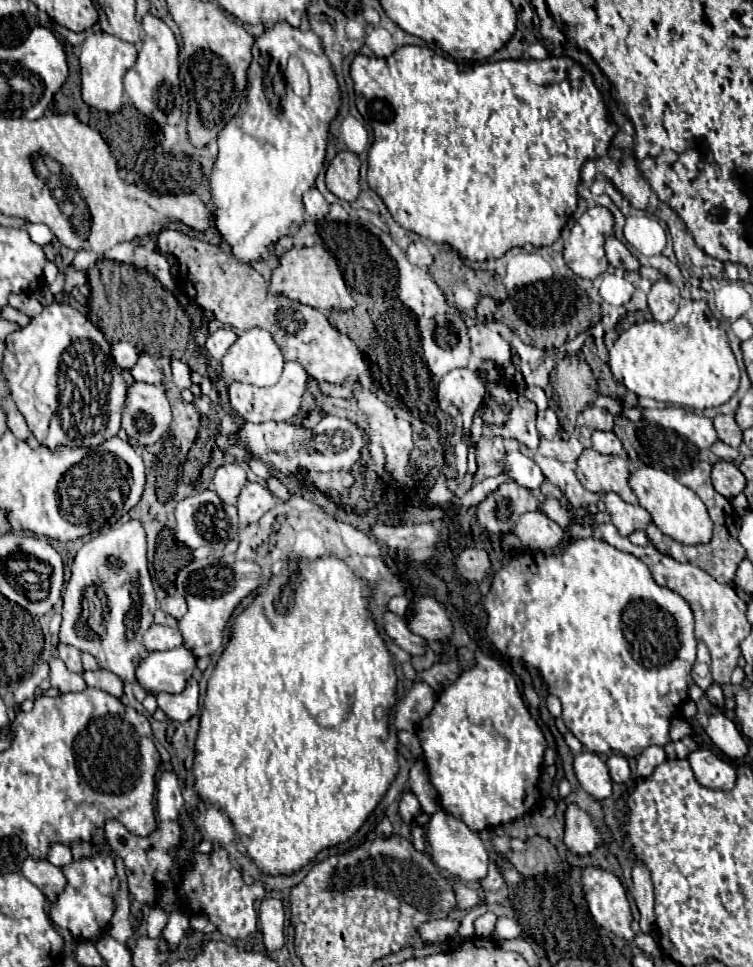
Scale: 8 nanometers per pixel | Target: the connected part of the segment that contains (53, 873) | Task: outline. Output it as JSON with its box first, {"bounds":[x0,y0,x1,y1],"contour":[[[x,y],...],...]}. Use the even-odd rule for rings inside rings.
{"bounds":[22,858,66,902],"contour":[[[26,858],[22,864],[22,874],[28,878],[50,902],[60,894],[60,890],[66,886],[66,878],[60,868],[50,864],[48,860],[36,860]]]}

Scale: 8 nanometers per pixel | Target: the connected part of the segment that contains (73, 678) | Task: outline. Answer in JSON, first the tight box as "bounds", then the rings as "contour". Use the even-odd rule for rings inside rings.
{"bounds":[50,658,86,692],"contour":[[[60,658],[50,660],[50,684],[52,688],[58,688],[60,692],[82,692],[86,688],[86,682],[80,674],[70,672]]]}

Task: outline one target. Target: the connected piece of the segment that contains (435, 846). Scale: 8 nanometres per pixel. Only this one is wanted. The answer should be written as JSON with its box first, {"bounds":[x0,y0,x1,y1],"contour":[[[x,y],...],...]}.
{"bounds":[428,808,488,882],"contour":[[[438,808],[428,822],[428,842],[430,842],[430,854],[432,860],[438,868],[448,872],[450,876],[462,880],[462,882],[472,882],[472,880],[482,880],[488,872],[488,852],[484,848],[484,842],[480,840],[478,834],[468,830],[464,822],[448,814],[446,810]]]}

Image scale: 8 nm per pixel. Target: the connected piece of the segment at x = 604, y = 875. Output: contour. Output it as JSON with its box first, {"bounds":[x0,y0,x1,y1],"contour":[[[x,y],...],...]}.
{"bounds":[582,868,636,942],"contour":[[[586,868],[582,884],[594,922],[606,932],[612,932],[614,936],[632,942],[636,938],[630,928],[632,912],[620,880],[612,872],[600,868]]]}

